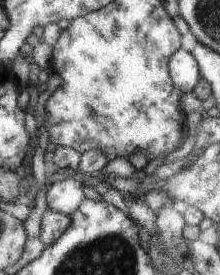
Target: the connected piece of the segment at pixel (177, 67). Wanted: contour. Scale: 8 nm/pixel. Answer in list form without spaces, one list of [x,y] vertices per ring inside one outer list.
[[[179,48],[171,58],[171,73],[185,93],[194,91],[204,77],[199,58],[188,48]]]

